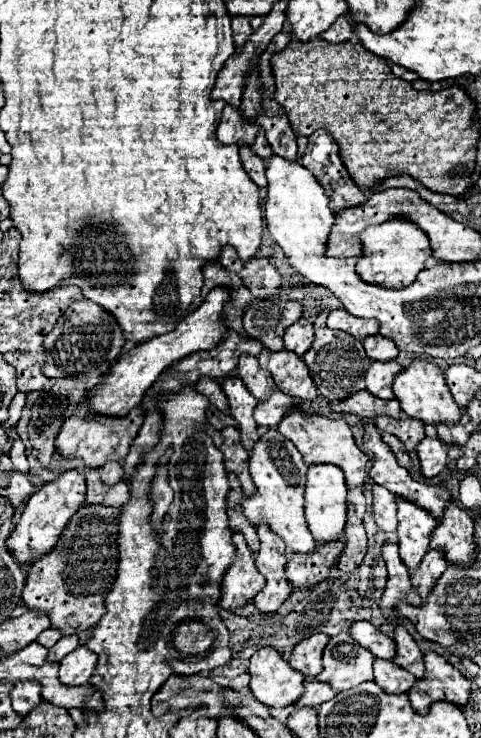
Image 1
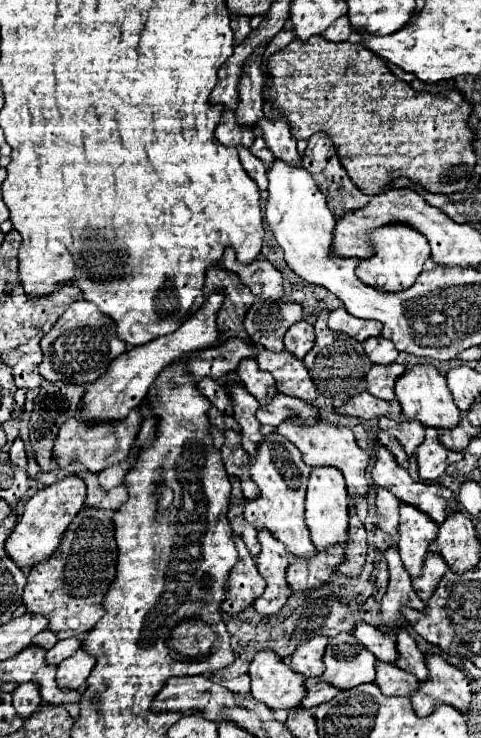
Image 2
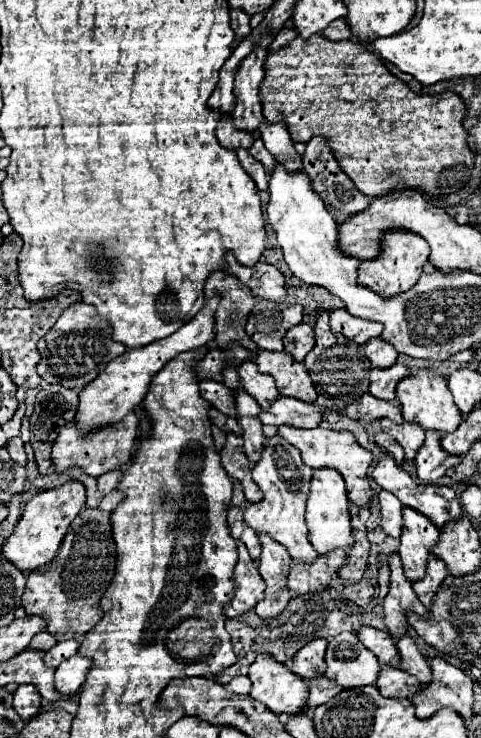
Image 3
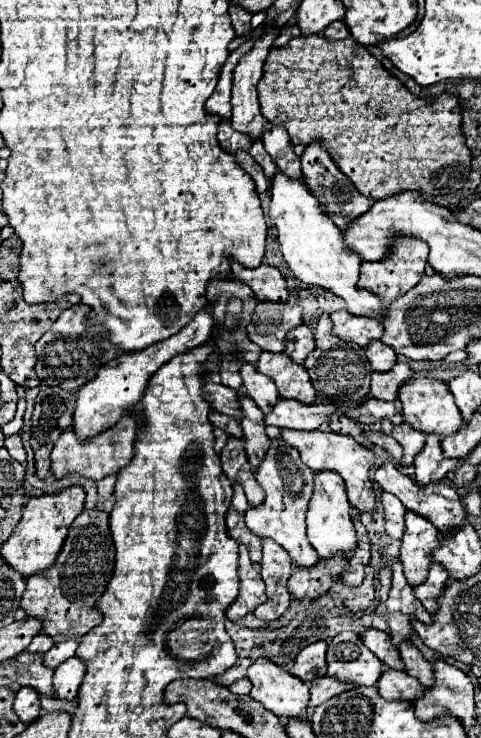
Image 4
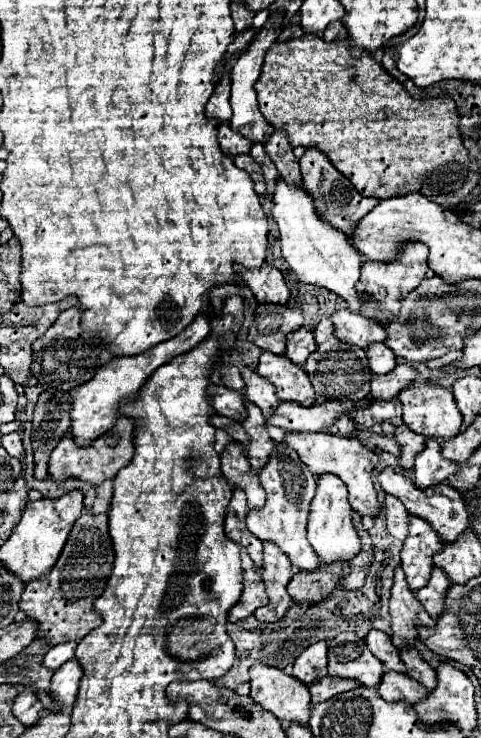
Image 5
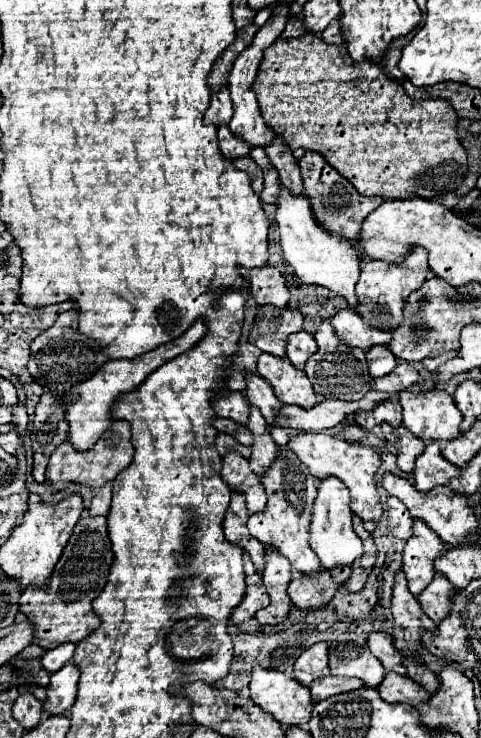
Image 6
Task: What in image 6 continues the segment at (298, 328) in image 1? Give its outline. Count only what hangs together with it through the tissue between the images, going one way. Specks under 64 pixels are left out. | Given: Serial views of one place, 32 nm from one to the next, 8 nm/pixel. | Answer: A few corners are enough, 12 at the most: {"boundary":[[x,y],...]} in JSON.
{"boundary":[[306,330],[288,336],[286,358],[304,368],[318,350],[316,340]]}

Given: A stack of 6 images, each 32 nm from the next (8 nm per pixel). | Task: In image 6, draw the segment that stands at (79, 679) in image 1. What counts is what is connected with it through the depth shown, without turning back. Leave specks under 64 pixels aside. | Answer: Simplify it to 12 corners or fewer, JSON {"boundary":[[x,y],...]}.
{"boundary":[[68,662],[50,678],[44,710],[66,712],[80,670]]}

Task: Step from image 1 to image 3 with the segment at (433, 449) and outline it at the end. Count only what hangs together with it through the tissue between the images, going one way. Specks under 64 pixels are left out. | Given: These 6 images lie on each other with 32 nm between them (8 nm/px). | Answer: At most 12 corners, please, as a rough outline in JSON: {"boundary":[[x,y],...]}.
{"boundary":[[426,432],[416,454],[418,478],[436,482],[460,462],[442,450],[440,434]]}

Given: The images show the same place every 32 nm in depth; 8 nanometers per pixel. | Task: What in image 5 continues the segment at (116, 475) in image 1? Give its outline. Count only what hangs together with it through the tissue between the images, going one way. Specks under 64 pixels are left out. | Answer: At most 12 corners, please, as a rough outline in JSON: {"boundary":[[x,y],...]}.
{"boundary":[[104,480],[96,488],[92,512],[106,512],[112,500],[114,480]]}

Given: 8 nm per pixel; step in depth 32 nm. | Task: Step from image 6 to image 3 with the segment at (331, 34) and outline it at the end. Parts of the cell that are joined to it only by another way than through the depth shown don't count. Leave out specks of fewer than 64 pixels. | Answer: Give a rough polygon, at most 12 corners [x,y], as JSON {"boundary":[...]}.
{"boundary":[[346,18],[334,20],[324,32],[332,42],[352,36]]}

